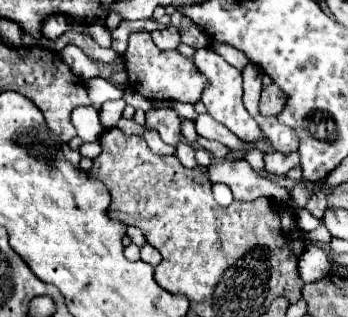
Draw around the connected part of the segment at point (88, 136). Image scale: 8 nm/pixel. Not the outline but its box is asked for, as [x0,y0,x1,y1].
[72,106,104,142]

